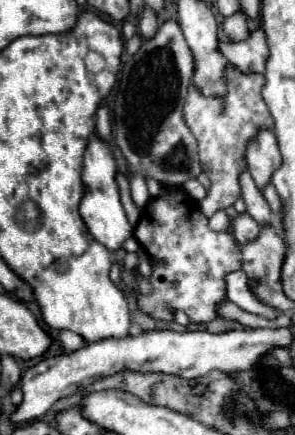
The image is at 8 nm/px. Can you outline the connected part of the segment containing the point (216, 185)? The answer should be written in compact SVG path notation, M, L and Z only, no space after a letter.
M231 65L227 67L227 83L229 83L229 95L227 99L215 99L215 97L203 97L197 89L189 87L189 95L185 101L185 123L193 131L195 139L199 141L199 159L203 165L203 171L211 179L211 189L207 197L199 203L201 213L205 217L211 217L219 209L227 209L235 203L241 189L237 183L237 177L241 169L245 167L245 145L247 141L261 129L273 129L273 119L269 115L267 103L261 97L261 89L265 85L263 75L245 75L235 71Z

